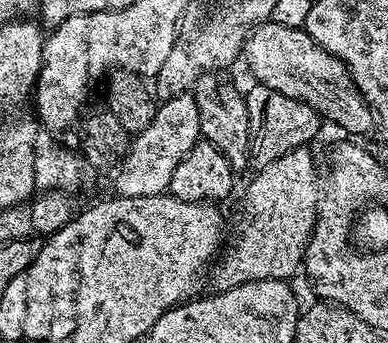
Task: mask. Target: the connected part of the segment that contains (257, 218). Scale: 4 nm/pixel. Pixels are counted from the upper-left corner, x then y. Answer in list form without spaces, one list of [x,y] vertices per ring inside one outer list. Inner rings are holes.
[[[305,146],[300,149],[293,149],[292,152],[285,153],[284,156],[280,156],[280,159],[274,160],[271,164],[261,167],[256,172],[258,174],[249,182],[240,204],[240,218],[234,228],[235,236],[232,240],[232,248],[230,250],[228,248],[219,257],[216,264],[216,270],[218,266],[218,286],[216,286],[216,288],[219,293],[238,287],[242,283],[255,282],[256,280],[280,279],[282,281],[287,281],[292,278],[291,275],[297,268],[299,271],[299,268],[305,259],[305,250],[310,241],[311,232],[314,230],[314,226],[320,213],[320,203],[322,200],[321,196],[318,196],[318,164],[309,150],[310,148]]]

